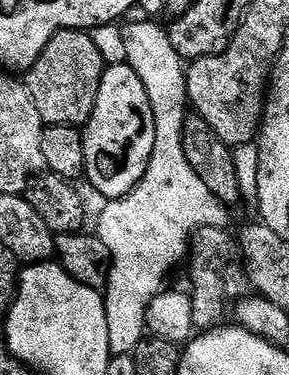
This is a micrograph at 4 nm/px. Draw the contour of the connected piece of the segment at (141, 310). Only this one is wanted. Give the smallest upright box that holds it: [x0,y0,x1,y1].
[97,21,228,355]

